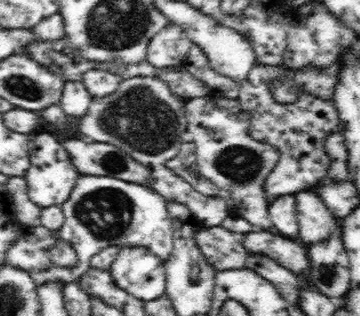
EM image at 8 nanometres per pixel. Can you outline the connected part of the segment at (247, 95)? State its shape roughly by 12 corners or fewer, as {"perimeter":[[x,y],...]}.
{"perimeter":[[257,63],[240,82],[249,134],[280,154],[264,182],[277,196],[327,177],[340,128],[330,100],[275,102],[283,65]]}

